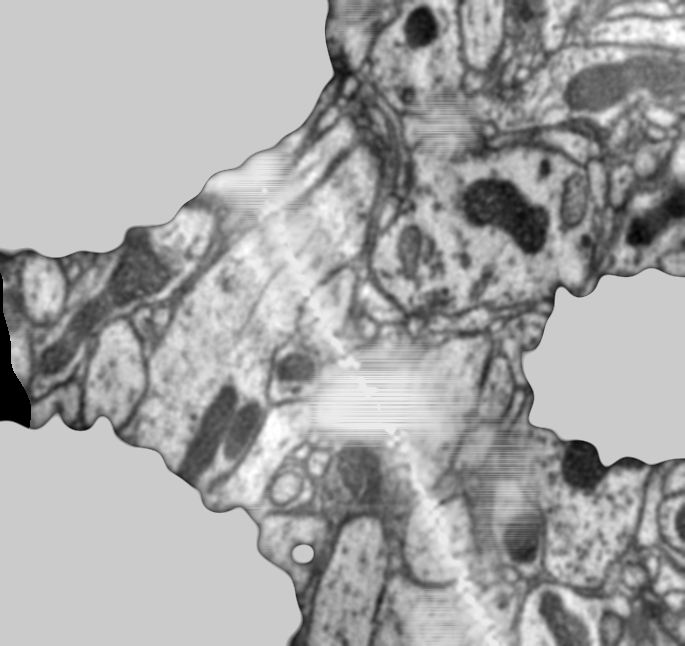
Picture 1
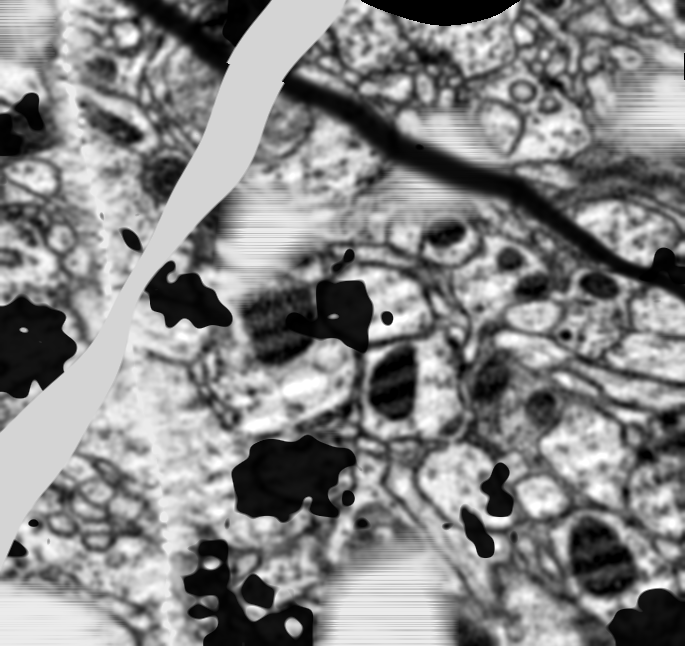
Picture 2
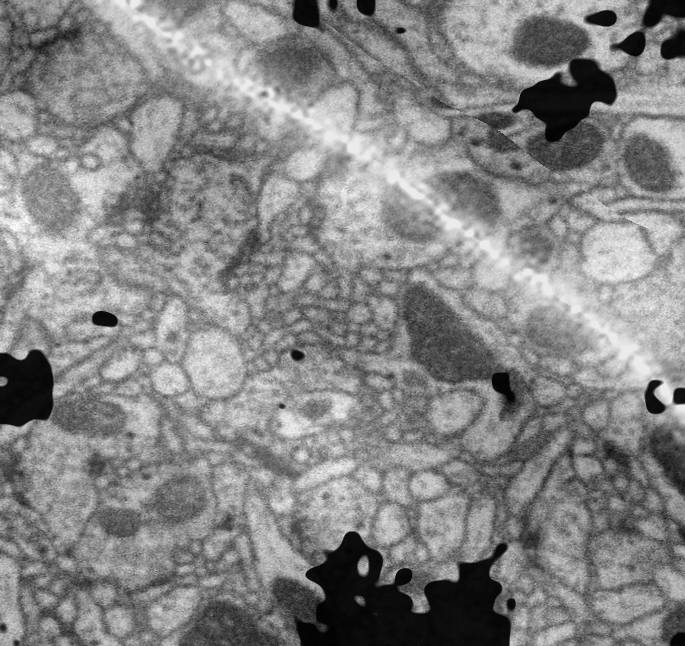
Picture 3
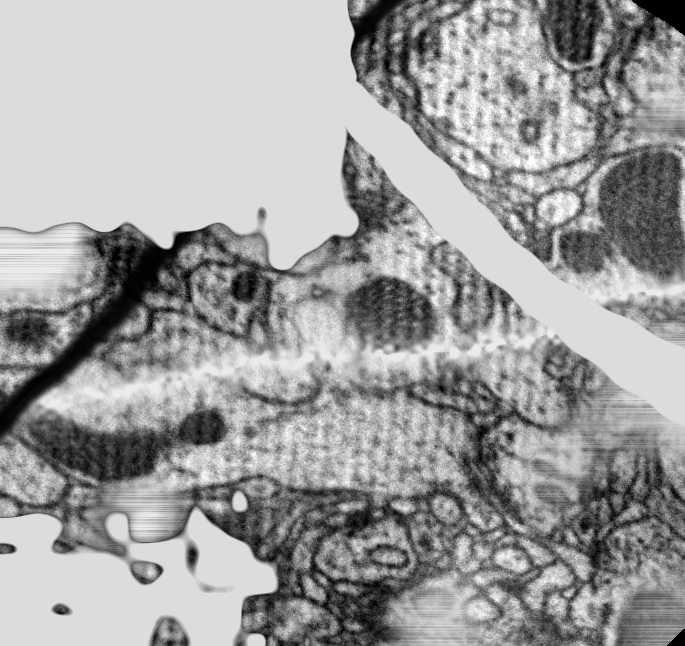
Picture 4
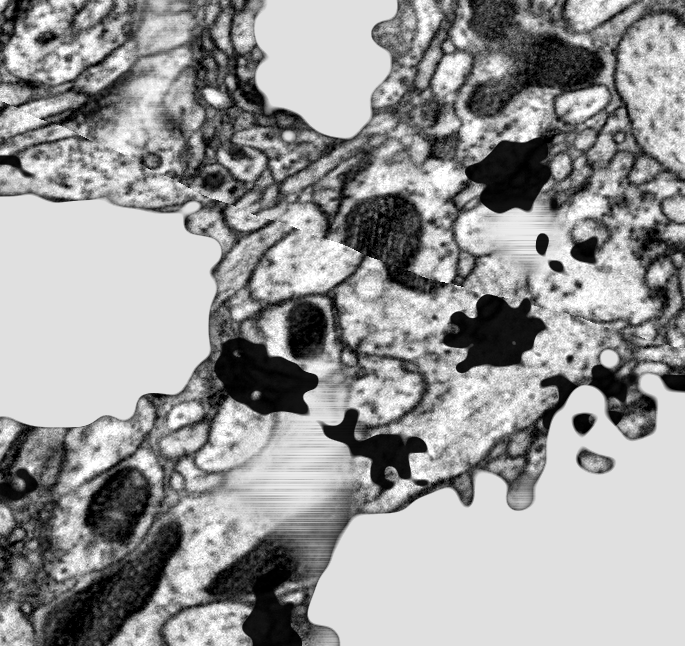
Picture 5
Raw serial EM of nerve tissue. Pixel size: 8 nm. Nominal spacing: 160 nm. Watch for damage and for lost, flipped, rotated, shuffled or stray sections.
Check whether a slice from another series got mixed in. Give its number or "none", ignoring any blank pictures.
3

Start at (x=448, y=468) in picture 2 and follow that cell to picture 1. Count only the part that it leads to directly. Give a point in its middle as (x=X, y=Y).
(x=285, y=425)

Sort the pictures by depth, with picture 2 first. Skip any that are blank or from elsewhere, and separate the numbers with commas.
2, 5, 4, 1

